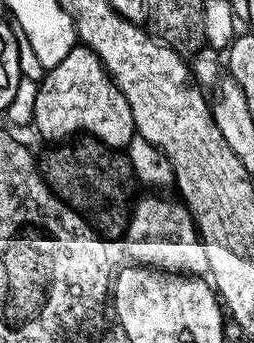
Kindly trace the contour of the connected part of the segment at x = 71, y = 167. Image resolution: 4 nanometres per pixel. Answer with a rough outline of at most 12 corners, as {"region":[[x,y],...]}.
{"region":[[86,134],[48,148],[51,193],[104,240],[137,196],[126,154]]}

